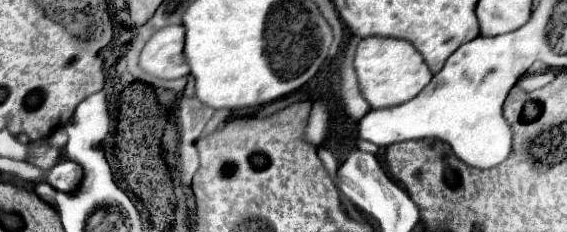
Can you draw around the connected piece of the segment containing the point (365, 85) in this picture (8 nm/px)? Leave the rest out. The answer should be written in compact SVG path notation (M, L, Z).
M366 37L358 43L354 69L358 73L358 83L370 109L386 109L402 105L414 99L432 79L428 65L422 55L404 39L392 37Z

